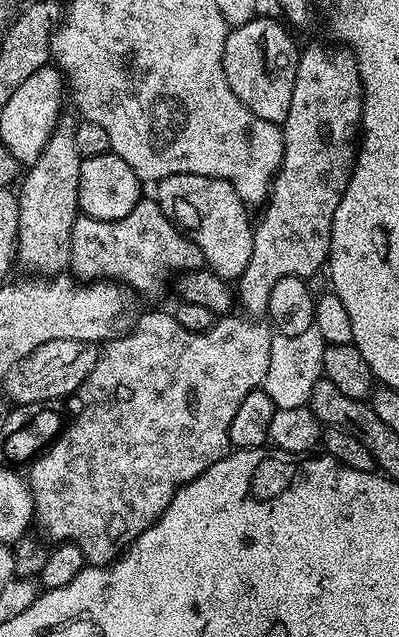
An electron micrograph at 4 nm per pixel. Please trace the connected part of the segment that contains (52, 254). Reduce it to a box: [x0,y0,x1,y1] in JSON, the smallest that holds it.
[16,112,82,275]

